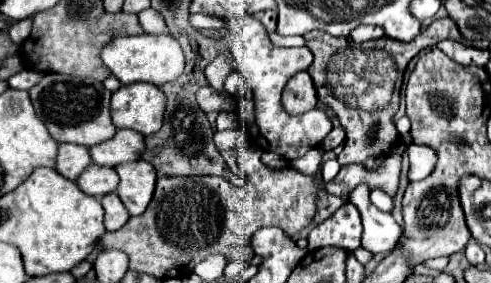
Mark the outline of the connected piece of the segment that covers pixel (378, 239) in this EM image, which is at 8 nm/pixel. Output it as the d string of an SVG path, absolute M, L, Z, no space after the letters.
M359 184L351 192L351 204L357 206L363 218L361 246L371 254L387 254L391 252L391 248L395 248L403 230L389 212L383 212L371 204L367 192L369 192L367 184Z

